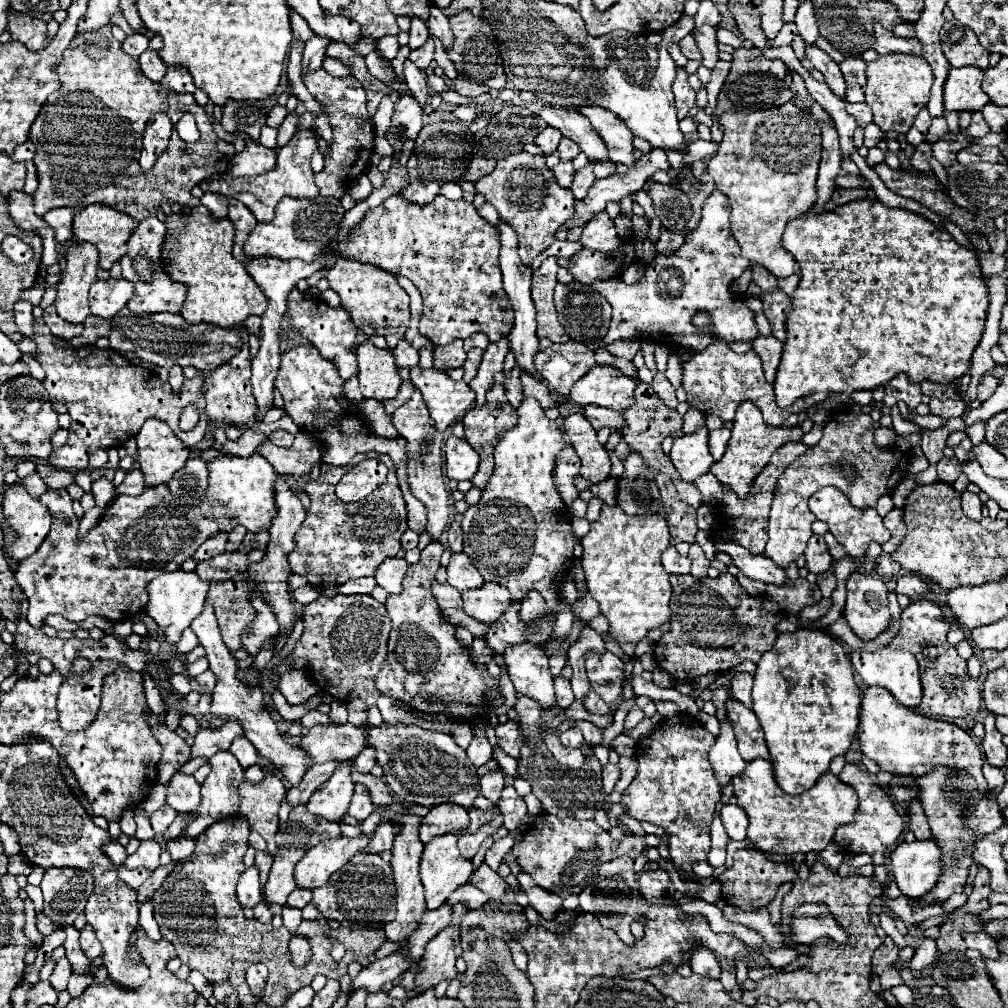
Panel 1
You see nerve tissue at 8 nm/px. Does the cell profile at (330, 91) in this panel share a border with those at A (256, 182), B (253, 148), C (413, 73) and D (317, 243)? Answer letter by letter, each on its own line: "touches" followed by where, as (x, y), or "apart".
A: touches (316, 185)
B: apart
C: apart
D: touches (331, 195)

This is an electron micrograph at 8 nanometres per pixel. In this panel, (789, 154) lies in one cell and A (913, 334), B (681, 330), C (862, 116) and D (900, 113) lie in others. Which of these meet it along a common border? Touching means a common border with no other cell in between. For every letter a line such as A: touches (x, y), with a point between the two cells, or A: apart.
A: touches (783, 244)
B: touches (730, 226)
C: apart
D: apart

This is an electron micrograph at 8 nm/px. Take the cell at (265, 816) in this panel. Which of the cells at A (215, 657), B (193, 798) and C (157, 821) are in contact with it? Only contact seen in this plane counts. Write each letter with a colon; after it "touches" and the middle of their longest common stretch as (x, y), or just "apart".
A: touches (282, 778)
B: apart
C: apart

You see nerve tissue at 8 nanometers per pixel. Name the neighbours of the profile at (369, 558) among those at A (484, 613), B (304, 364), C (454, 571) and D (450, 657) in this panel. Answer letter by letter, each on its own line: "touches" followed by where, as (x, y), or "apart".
A: apart
B: touches (403, 499)
C: apart
D: apart

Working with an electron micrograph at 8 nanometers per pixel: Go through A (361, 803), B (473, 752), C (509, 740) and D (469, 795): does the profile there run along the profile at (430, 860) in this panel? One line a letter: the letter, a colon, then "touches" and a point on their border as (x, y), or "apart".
A: apart
B: apart
C: apart
D: apart

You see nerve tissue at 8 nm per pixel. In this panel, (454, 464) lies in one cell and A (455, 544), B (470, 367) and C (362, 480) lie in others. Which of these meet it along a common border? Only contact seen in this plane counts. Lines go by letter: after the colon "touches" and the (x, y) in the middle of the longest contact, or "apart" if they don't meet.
A: apart
B: apart
C: apart

